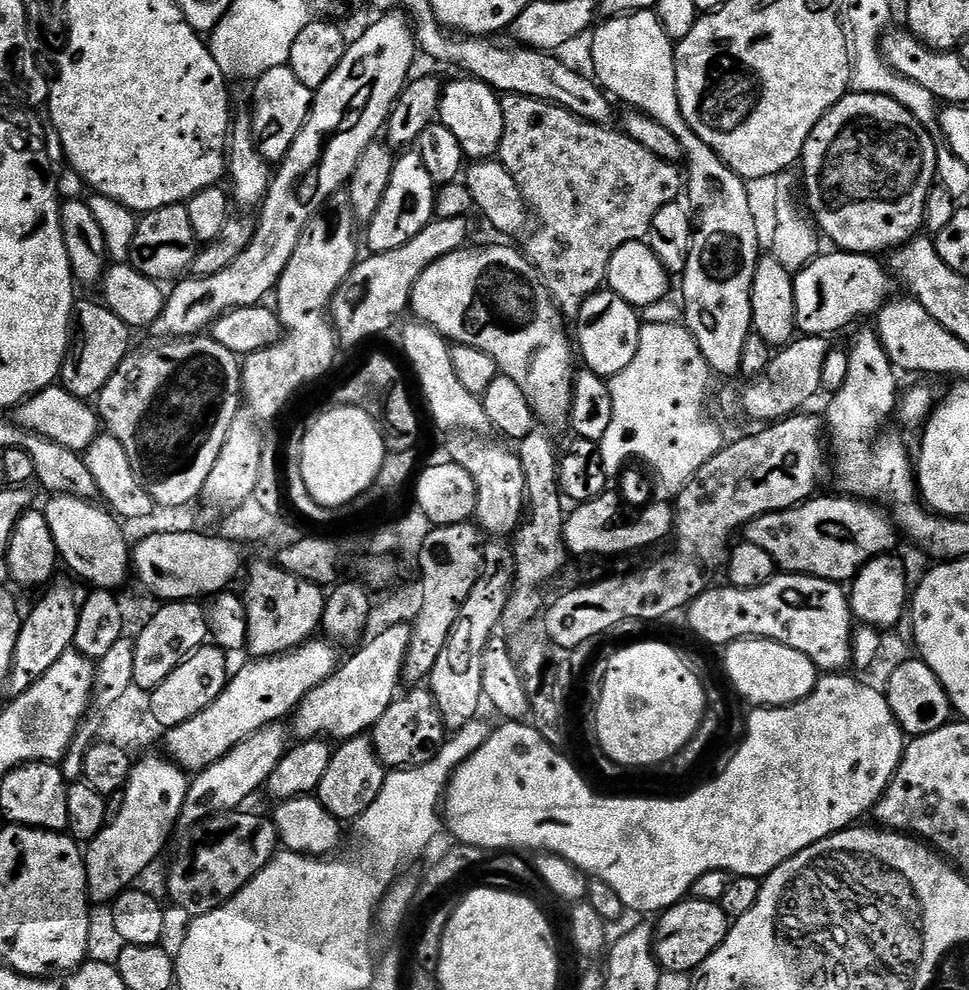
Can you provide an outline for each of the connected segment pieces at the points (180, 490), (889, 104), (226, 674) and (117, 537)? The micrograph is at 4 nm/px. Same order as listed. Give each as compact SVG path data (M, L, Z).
M208 334L164 338L153 348L138 348L129 351L118 370L114 370L110 382L102 386L94 407L99 423L108 427L105 428L107 435L122 442L122 450L126 450L134 474L146 486L152 501L161 509L184 508L191 500L201 499L206 478L210 478L222 442L226 442L226 429L234 422L234 414L241 411L242 364L233 352Z
M860 92L842 97L820 119L818 126L814 126L810 138L804 143L802 165L804 192L808 195L806 208L815 227L825 237L828 235L837 249L846 252L887 253L912 239L924 227L926 194L937 179L938 144L932 141L932 135L890 97Z
M201 646L150 692L152 716L167 730L202 714L222 694L230 679L229 657L223 648Z
M53 495L48 505L43 505L46 522L50 522L50 534L54 534L59 559L76 576L81 576L93 589L119 590L130 578L130 542L124 537L121 521L107 507L77 496Z

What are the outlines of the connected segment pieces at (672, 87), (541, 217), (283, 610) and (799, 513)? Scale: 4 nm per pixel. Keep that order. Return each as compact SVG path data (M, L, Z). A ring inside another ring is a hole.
M655 11L629 12L627 16L613 16L603 22L604 25L601 23L591 33L592 68L596 71L594 76L600 87L617 101L625 100L628 106L654 117L658 122L669 126L676 125L676 122L678 124L682 117L676 85L676 49L666 30L662 30L662 22L656 17Z
M505 95L501 99L500 105L504 123L502 142L498 153L500 165L510 174L510 178L514 178L514 182L518 182L518 190L522 190L522 198L527 202L535 223L536 220L540 223L536 229L534 229L535 227L531 229L532 237L529 238L528 245L523 245L522 251L529 262L536 267L541 282L551 294L556 307L560 309L561 316L575 318L580 312L582 302L586 302L586 298L590 298L605 287L610 258L614 258L614 250L618 250L618 246L626 246L626 242L631 240L644 240L647 237L650 226L654 222L654 214L658 214L658 210L662 210L662 206L675 204L681 199L682 189L686 184L685 177L682 175L681 169L680 172L676 169L679 167L673 161L658 158L658 154L650 154L650 150L646 150L646 146L638 146L638 142L634 142L634 138L627 136L624 131L617 130L615 127L612 129L612 126L591 124L589 120L578 118L573 112L567 112L556 104L545 100L536 100L533 96Z
M260 560L248 572L248 596L246 595L246 607L248 609L248 642L246 645L247 651L253 657L263 658L265 656L280 656L283 652L290 651L291 648L296 648L299 644L304 644L305 641L313 639L317 635L318 629L321 627L321 620L323 618L323 608L325 602L326 592L321 585L311 584L302 578L298 578L294 574L290 574L285 568L281 568L279 563L272 562L267 564L266 561Z
M820 494L795 508L762 514L744 525L743 539L766 550L785 573L851 582L866 562L893 551L898 529L883 507L848 494L835 495Z

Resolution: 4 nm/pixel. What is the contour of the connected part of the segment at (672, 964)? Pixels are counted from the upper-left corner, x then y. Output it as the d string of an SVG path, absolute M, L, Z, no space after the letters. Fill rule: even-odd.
M685 898L673 908L665 908L654 924L656 963L665 973L691 974L728 937L730 918L717 902L702 902Z

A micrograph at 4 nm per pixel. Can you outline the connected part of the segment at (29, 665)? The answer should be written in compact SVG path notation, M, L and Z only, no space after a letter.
M55 584L33 606L32 613L23 617L20 625L18 642L12 655L12 671L7 678L7 683L12 684L13 697L22 695L27 688L34 686L34 682L38 682L38 678L42 678L42 674L46 674L46 670L50 670L50 666L54 666L54 662L58 662L58 658L62 658L62 654L66 654L73 647L81 601L78 598L76 600L76 592L70 585Z

